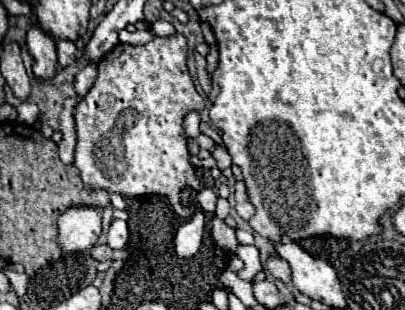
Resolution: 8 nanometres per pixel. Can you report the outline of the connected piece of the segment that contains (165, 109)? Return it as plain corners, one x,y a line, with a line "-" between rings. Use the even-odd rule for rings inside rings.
175,33
169,37
155,37
145,45
119,43
109,51
97,67
97,79
89,93
81,97
75,105
75,129
77,129
77,149
75,165
89,189
107,189
121,193
123,197
137,195
165,195
171,201
173,211
189,219
195,207
181,205
181,191
185,187
199,189
199,179
193,165
189,163
187,135
183,131
183,117
189,111
201,111
205,101
197,93
193,79
187,69
187,41
183,35

